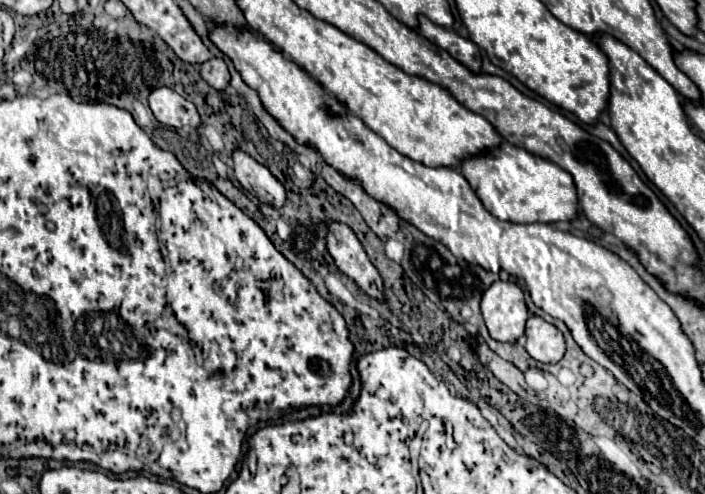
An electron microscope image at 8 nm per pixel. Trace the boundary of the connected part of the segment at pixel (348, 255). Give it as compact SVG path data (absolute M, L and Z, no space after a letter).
M330 222L326 234L326 248L340 272L352 278L362 292L376 300L382 300L382 278L372 266L350 226L344 226L342 222Z

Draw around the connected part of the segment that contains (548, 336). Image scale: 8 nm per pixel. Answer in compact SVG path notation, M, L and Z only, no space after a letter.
M530 316L526 322L526 352L542 364L556 364L566 352L566 342L556 326L540 316Z

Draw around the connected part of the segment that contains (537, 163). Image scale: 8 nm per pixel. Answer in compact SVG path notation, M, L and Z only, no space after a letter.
M504 142L498 150L464 160L460 172L478 194L486 210L500 220L520 224L552 224L572 222L572 218L578 216L580 202L572 176L554 162L548 162L546 158L540 158L520 146Z

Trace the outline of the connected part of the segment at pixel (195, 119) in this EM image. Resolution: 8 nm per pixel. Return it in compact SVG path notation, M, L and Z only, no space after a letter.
M166 86L152 90L148 96L148 104L150 104L154 118L164 126L170 126L170 128L192 126L192 128L196 128L200 124L200 116L196 112L194 104L184 100L178 92L174 92Z

